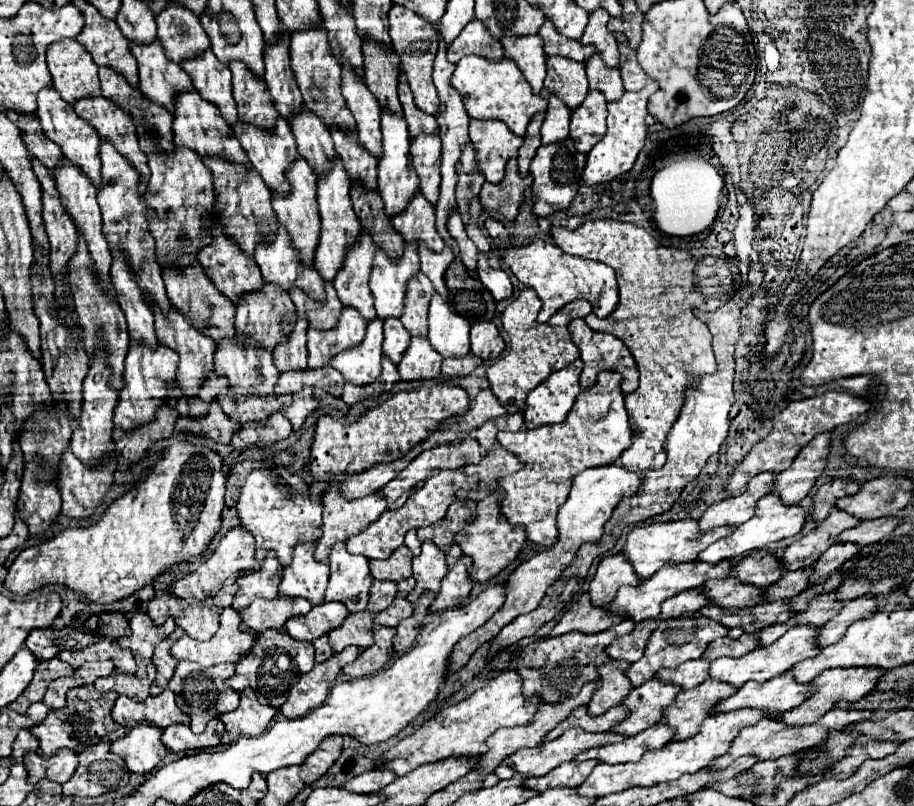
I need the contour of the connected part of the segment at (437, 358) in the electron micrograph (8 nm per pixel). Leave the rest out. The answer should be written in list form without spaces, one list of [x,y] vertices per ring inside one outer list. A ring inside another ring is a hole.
[[[412,338],[410,350],[406,350],[402,362],[398,364],[400,378],[412,380],[434,380],[440,376],[442,356],[428,344],[426,338]]]

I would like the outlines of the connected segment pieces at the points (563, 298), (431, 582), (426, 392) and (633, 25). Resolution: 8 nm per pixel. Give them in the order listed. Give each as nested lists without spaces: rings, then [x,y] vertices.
[[[488,218],[484,226],[486,226],[488,234],[492,236],[492,240],[498,244],[498,248],[504,248],[504,262],[514,272],[514,276],[524,286],[534,288],[538,298],[542,300],[542,310],[538,314],[538,322],[548,322],[548,318],[552,314],[556,314],[560,308],[564,308],[572,300],[588,300],[592,304],[592,312],[598,318],[608,318],[610,312],[614,312],[614,308],[618,306],[616,274],[610,266],[594,262],[594,260],[570,256],[564,250],[560,250],[556,244],[550,244],[544,240],[534,240],[534,246],[512,248],[508,242],[506,228],[498,220]]]
[[[422,542],[422,554],[414,558],[414,578],[416,578],[416,592],[422,590],[440,590],[442,578],[448,574],[446,554],[438,550],[432,542]]]
[[[440,384],[400,392],[378,408],[366,412],[356,424],[350,426],[336,422],[330,416],[322,416],[316,424],[308,470],[316,482],[330,482],[338,474],[358,474],[372,468],[376,462],[394,462],[396,458],[406,456],[416,444],[424,442],[442,420],[466,414],[468,408],[470,400],[462,388],[454,384]]]
[[[626,8],[626,14],[622,18],[612,18],[608,22],[608,30],[612,34],[624,34],[628,38],[628,44],[630,48],[638,48],[640,40],[642,40],[642,14],[640,12],[628,12],[628,10],[634,10],[634,8]]]

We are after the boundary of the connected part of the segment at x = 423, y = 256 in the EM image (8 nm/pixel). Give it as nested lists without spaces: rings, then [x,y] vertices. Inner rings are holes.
[[[420,244],[418,246],[418,256],[420,256],[420,262],[422,262],[422,268],[420,270],[430,278],[430,282],[434,284],[434,290],[444,300],[448,300],[448,288],[446,288],[446,282],[444,282],[444,272],[450,266],[450,262],[454,260],[452,250],[446,246],[444,252],[434,254],[432,250],[426,250],[426,246]]]

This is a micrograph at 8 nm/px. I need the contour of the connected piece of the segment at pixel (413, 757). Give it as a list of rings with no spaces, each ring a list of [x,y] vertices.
[[[508,670],[500,676],[492,678],[486,688],[474,692],[470,698],[462,700],[460,704],[448,706],[440,710],[432,720],[420,726],[412,736],[400,740],[386,756],[380,758],[378,768],[394,770],[398,776],[412,772],[422,764],[432,764],[438,760],[446,760],[450,756],[480,756],[486,752],[486,738],[492,736],[498,728],[504,726],[522,726],[532,720],[538,712],[542,700],[526,698],[522,694],[522,678],[518,672]]]

